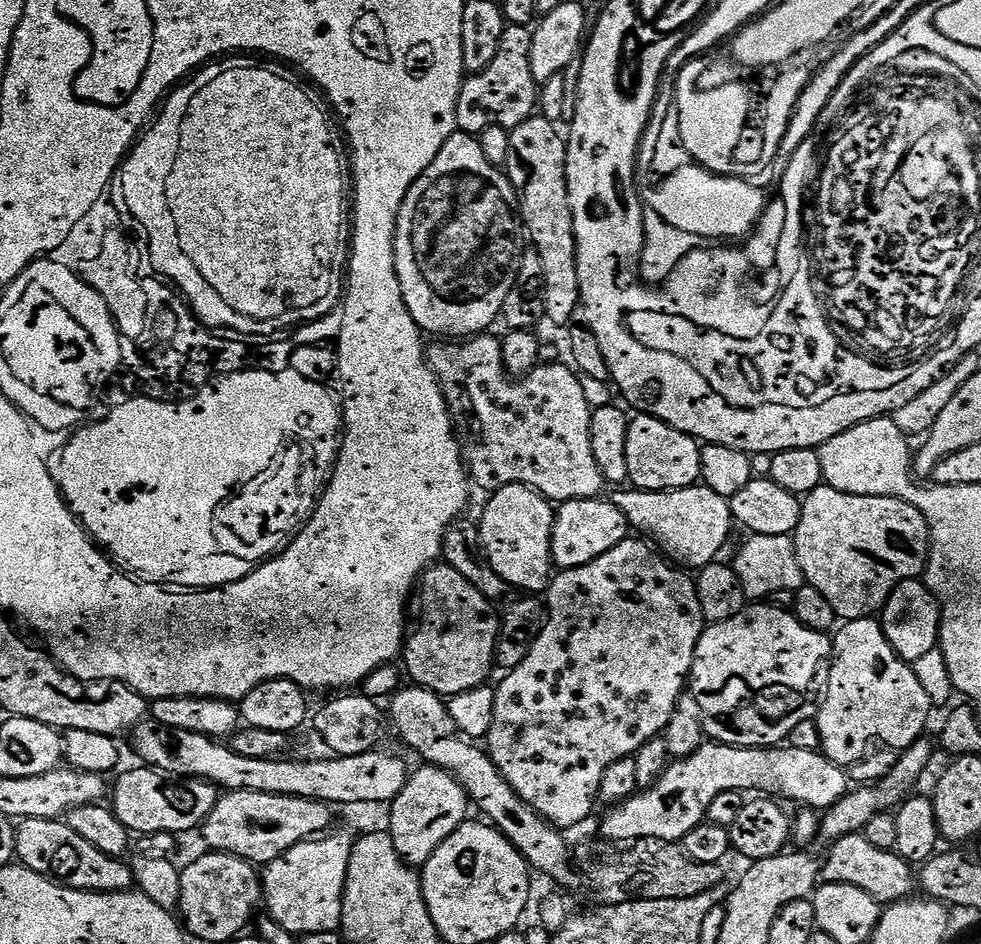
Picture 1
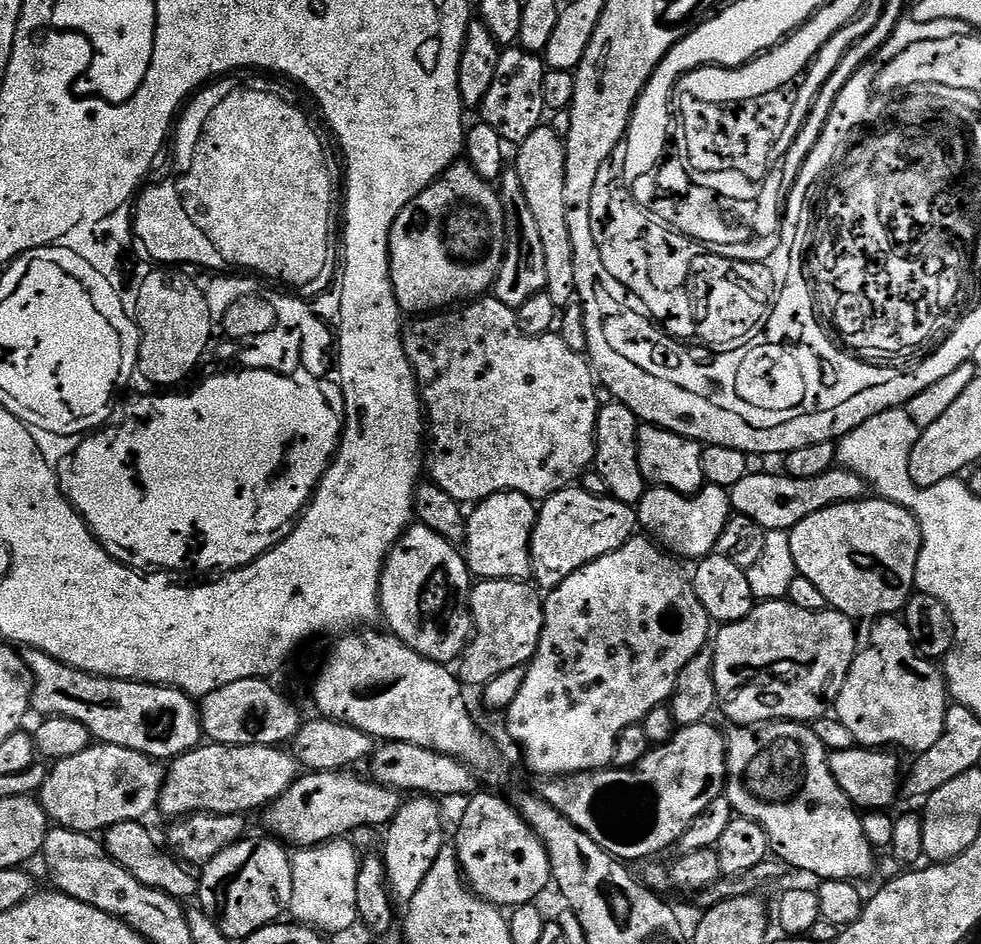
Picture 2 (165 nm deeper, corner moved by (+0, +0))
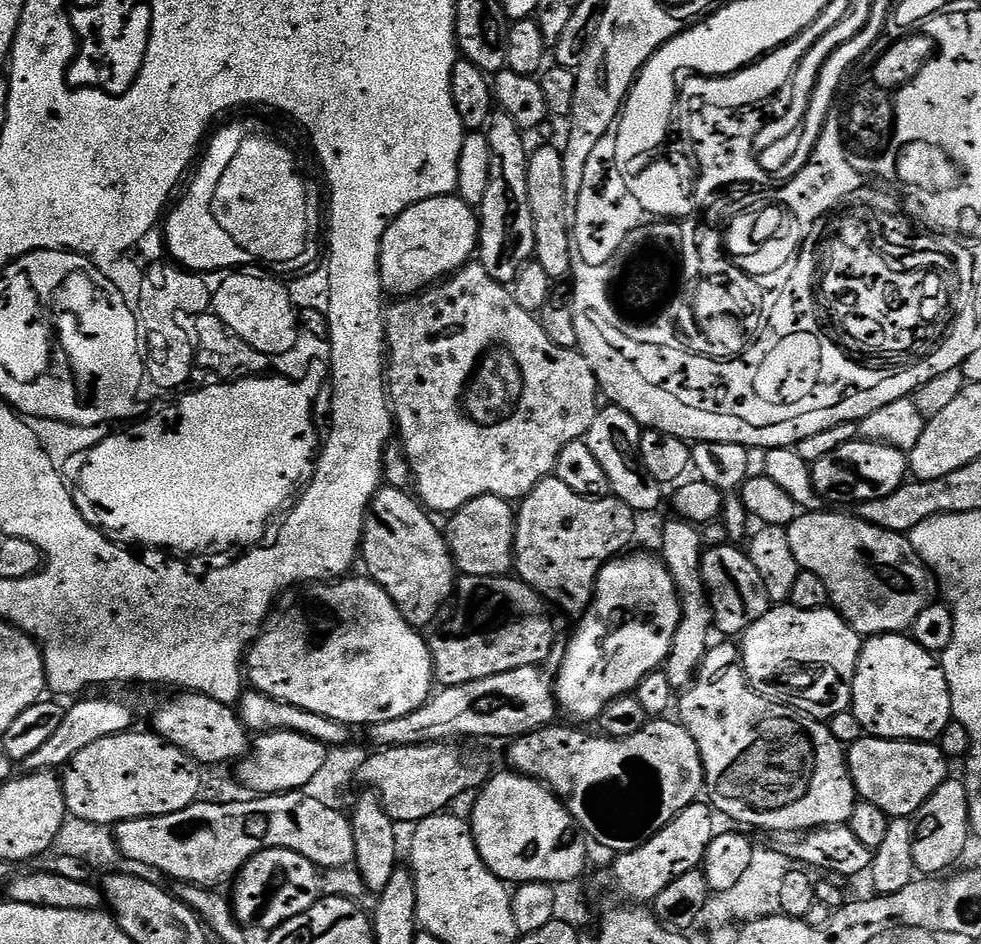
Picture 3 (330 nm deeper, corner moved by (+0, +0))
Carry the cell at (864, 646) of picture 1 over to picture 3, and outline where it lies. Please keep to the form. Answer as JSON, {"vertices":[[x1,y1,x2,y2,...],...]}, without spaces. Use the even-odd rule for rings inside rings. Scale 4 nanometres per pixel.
{"vertices":[[882,632,872,634,867,637,860,645,860,657,856,673,852,679,852,706,850,715,864,727,863,731,870,736,877,736,883,740,923,740,925,742,936,742,941,739,943,732,948,724,953,722,952,703,950,702,950,690,946,682,946,674,940,669,940,661,933,653,928,652,919,644,917,640,912,639,911,635,898,632]]}

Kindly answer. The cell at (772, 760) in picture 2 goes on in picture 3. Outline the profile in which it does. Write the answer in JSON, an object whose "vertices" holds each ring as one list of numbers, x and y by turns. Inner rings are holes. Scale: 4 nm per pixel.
{"vertices":[[713,643,709,647,695,681,683,689,684,697,678,700,678,720,700,751,706,796,713,809,721,817,729,816,752,828,765,828,771,834,806,833,814,828,829,828,831,824,847,824,858,797,848,772,845,745,840,745,839,738,822,721,757,692,748,683,741,649,732,645,735,643,724,643,728,644]]}

